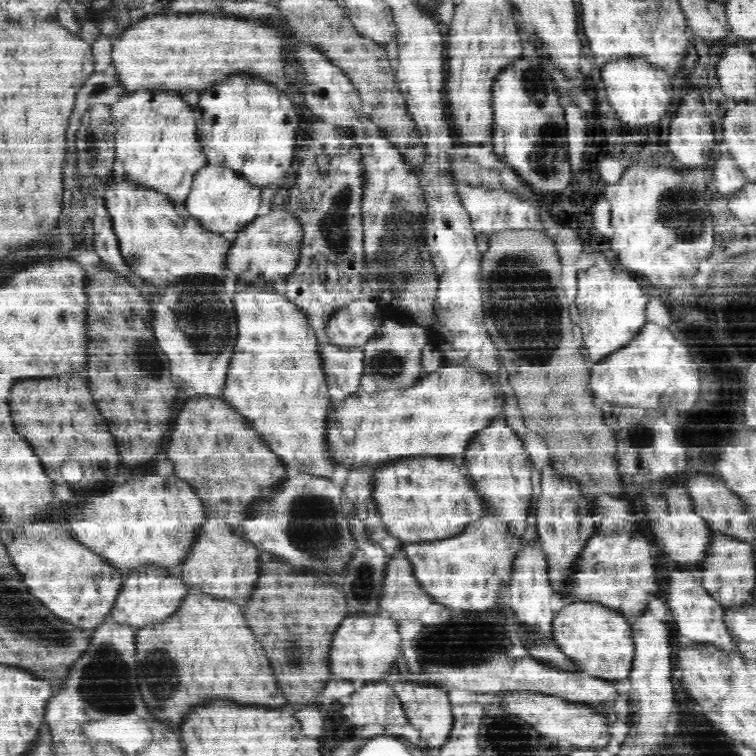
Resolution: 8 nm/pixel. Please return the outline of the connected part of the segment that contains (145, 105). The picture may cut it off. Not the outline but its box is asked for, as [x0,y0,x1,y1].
[111,89,208,211]

